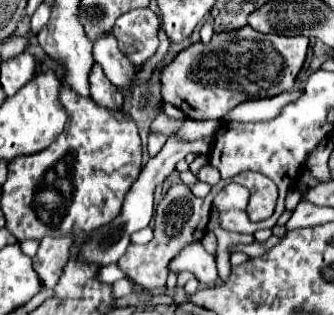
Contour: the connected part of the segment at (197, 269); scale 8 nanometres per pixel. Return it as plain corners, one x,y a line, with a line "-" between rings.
200,242
186,246
176,258
172,258
172,262
168,264
168,270
174,274
192,272
198,278
198,282
204,286
214,286
218,280
214,256
208,254

